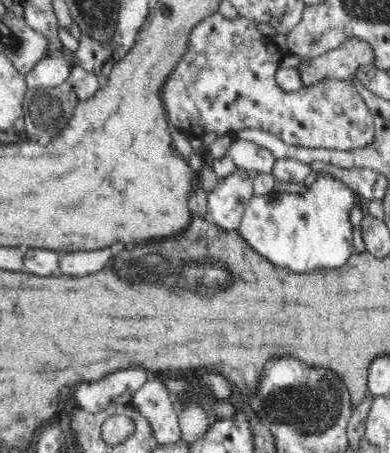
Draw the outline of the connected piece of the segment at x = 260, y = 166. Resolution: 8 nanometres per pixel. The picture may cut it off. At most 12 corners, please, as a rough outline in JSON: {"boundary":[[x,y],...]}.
{"boundary":[[236,137],[226,154],[237,169],[271,173],[267,148]]}

